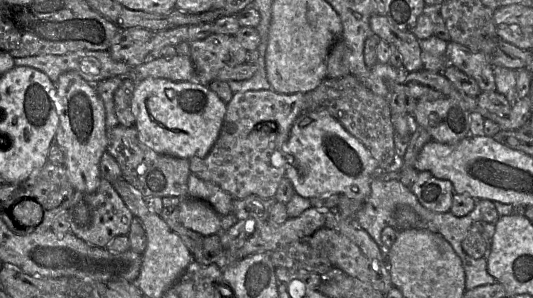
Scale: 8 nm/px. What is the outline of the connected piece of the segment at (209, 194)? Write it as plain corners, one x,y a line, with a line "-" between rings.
191,173
188,178
187,198
201,200
210,205
220,216
232,212
234,198
218,185
202,180

